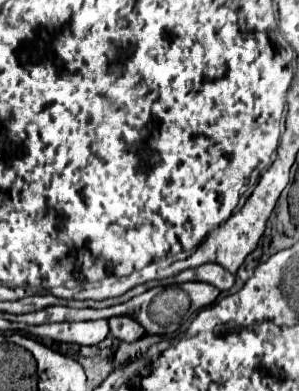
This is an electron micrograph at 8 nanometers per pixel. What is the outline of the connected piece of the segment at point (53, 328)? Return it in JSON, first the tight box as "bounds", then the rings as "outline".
{"bounds":[17,319,109,345],"outline":[[[107,319],[99,321],[85,321],[85,323],[49,323],[49,325],[37,325],[37,327],[25,327],[17,325],[29,335],[37,339],[53,339],[63,343],[77,343],[77,345],[97,345],[109,335],[109,323]]]}

